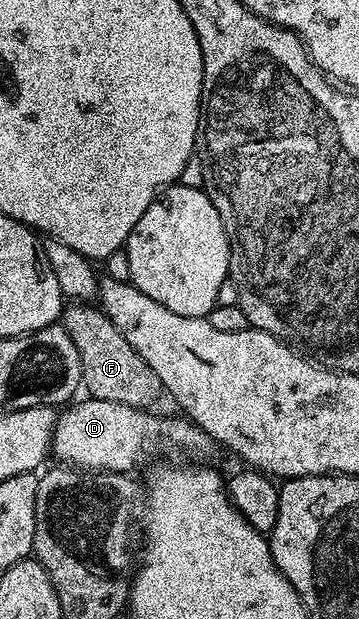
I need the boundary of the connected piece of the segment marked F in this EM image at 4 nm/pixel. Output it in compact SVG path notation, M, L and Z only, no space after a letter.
M71 303L63 310L61 318L63 330L73 339L73 347L77 347L77 355L81 355L84 390L97 399L109 399L113 403L125 403L134 409L147 409L165 390L161 379L153 372L153 367L129 347L129 342L121 331L102 311L91 303Z

